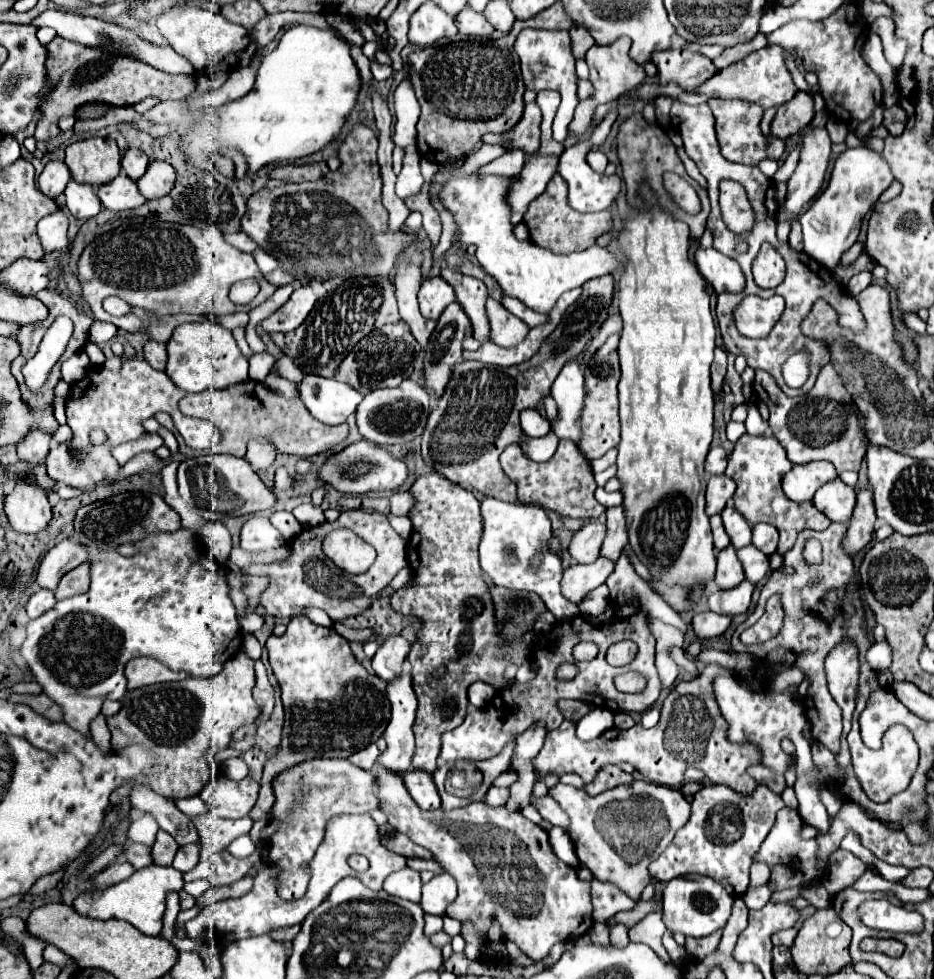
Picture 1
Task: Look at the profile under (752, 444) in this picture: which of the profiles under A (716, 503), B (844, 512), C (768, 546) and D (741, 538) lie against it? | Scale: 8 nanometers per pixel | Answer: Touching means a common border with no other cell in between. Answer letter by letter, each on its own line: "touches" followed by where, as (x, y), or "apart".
A: touches (734, 483)
B: touches (820, 510)
C: touches (774, 527)
D: touches (741, 514)

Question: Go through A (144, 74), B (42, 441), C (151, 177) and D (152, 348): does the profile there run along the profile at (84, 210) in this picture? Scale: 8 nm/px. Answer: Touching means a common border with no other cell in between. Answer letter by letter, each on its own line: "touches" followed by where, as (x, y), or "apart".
A: apart
B: apart
C: apart
D: apart

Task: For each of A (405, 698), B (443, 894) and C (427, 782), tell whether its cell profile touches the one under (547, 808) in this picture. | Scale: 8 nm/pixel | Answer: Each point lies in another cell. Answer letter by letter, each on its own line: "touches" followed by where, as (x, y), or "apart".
A: apart
B: apart
C: apart

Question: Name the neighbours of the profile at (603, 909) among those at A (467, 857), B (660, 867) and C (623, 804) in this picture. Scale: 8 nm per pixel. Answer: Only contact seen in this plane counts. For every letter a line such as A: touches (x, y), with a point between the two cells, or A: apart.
A: touches (591, 902)
B: apart
C: touches (617, 886)

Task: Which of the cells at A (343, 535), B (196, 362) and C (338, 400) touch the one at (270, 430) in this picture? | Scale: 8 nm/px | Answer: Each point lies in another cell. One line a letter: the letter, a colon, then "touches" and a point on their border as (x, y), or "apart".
A: apart
B: touches (217, 389)
C: touches (314, 416)

